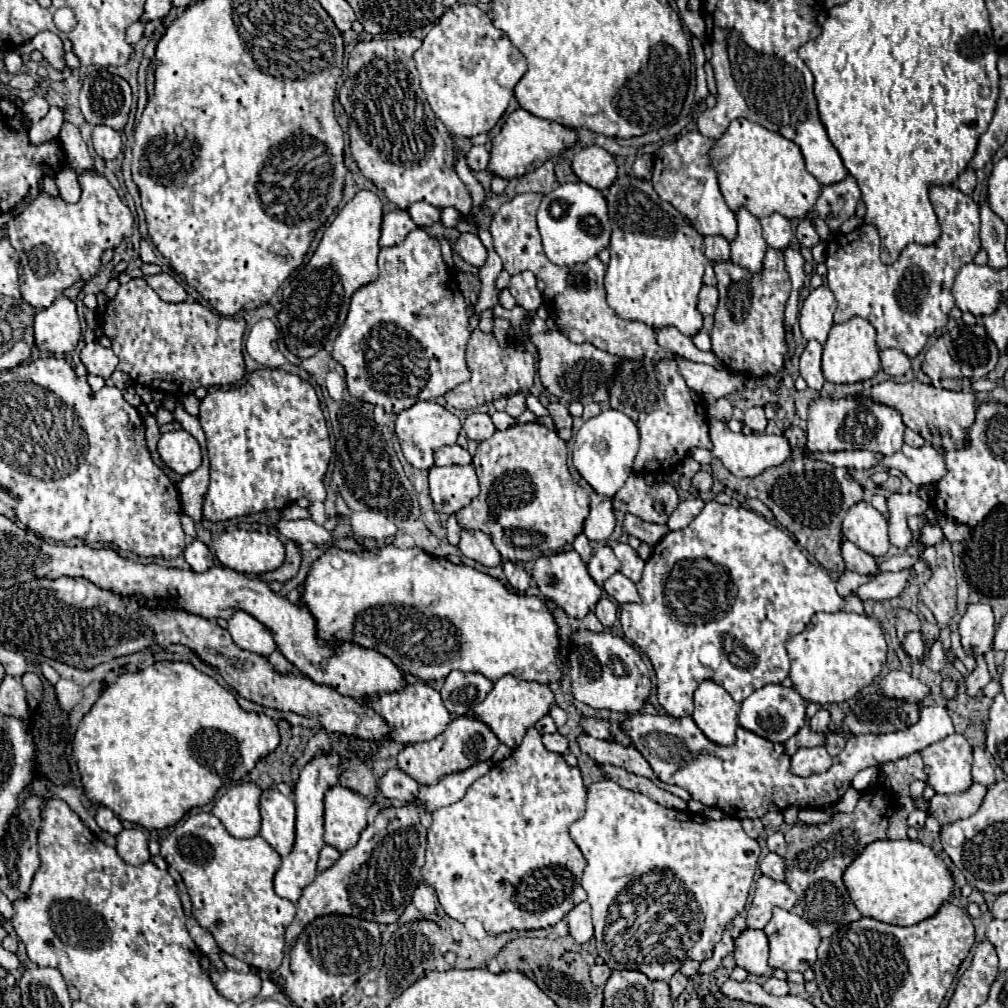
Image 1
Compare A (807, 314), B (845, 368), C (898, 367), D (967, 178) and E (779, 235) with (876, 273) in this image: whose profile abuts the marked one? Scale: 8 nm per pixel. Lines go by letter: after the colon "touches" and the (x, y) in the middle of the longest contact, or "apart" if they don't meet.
A: touches (834, 298)
B: touches (868, 322)
C: touches (897, 348)
D: touches (962, 190)
E: apart

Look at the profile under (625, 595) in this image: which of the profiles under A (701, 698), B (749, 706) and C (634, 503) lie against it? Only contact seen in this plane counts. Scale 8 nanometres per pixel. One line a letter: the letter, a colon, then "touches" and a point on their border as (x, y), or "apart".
A: apart
B: apart
C: apart

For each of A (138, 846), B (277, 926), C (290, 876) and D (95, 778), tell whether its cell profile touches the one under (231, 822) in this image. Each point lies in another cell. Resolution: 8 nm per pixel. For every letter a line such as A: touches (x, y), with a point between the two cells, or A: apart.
A: apart
B: touches (226, 829)
C: apart
D: touches (234, 784)

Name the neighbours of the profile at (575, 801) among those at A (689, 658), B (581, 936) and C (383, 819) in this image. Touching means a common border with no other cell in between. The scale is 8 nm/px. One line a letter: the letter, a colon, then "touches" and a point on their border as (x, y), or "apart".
A: apart
B: touches (572, 908)
C: touches (426, 847)

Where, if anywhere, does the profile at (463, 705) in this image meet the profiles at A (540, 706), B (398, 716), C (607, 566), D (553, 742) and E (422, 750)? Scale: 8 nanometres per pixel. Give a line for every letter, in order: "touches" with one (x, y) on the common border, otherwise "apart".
A: touches (482, 699)
B: touches (444, 705)
C: apart
D: apart
E: touches (460, 716)

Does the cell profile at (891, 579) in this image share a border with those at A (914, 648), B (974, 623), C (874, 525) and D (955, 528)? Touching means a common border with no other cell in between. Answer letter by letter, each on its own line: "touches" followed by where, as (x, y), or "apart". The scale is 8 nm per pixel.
A: apart
B: apart
C: apart
D: apart

